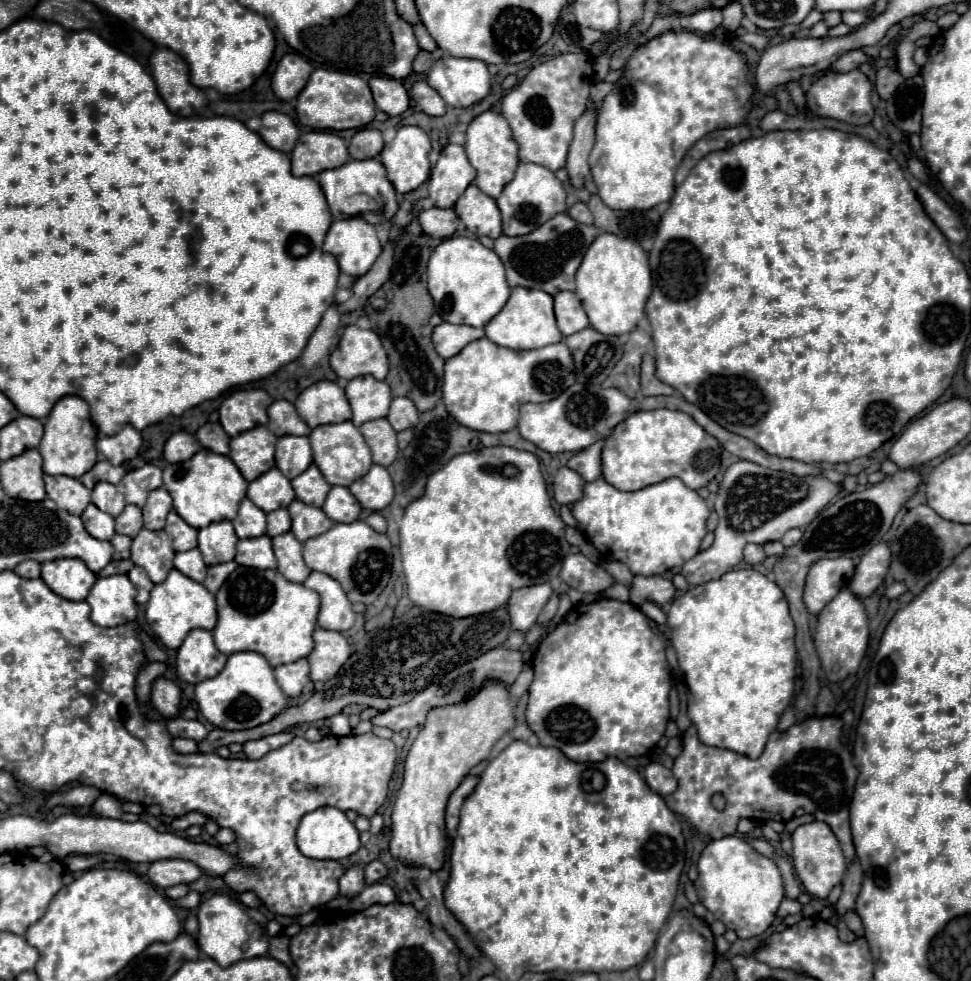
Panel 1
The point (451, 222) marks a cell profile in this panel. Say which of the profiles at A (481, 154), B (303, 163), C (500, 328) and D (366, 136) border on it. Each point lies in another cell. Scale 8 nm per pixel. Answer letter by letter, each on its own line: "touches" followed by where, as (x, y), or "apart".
A: apart
B: apart
C: apart
D: apart

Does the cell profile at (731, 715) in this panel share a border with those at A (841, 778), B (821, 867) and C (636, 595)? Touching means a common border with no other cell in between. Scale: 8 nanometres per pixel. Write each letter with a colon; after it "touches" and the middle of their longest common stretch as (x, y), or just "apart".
A: touches (731, 749)
B: apart
C: touches (672, 599)

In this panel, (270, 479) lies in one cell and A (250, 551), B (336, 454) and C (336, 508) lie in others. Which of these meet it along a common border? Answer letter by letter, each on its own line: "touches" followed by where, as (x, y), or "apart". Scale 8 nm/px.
A: apart
B: apart
C: apart

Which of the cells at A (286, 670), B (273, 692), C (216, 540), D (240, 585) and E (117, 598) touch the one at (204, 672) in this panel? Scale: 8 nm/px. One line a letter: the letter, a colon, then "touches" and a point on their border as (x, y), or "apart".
A: apart
B: touches (216, 675)
C: apart
D: touches (215, 645)
E: apart

